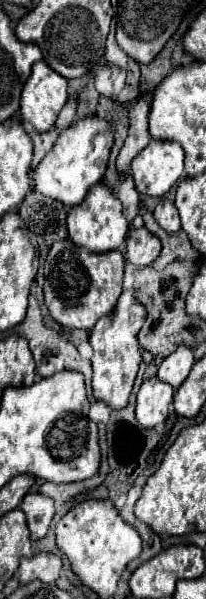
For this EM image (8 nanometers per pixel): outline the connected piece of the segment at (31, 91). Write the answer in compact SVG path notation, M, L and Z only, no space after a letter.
M44 61L32 65L32 75L22 89L20 111L22 119L34 125L36 131L48 131L68 101L68 81L54 73Z

